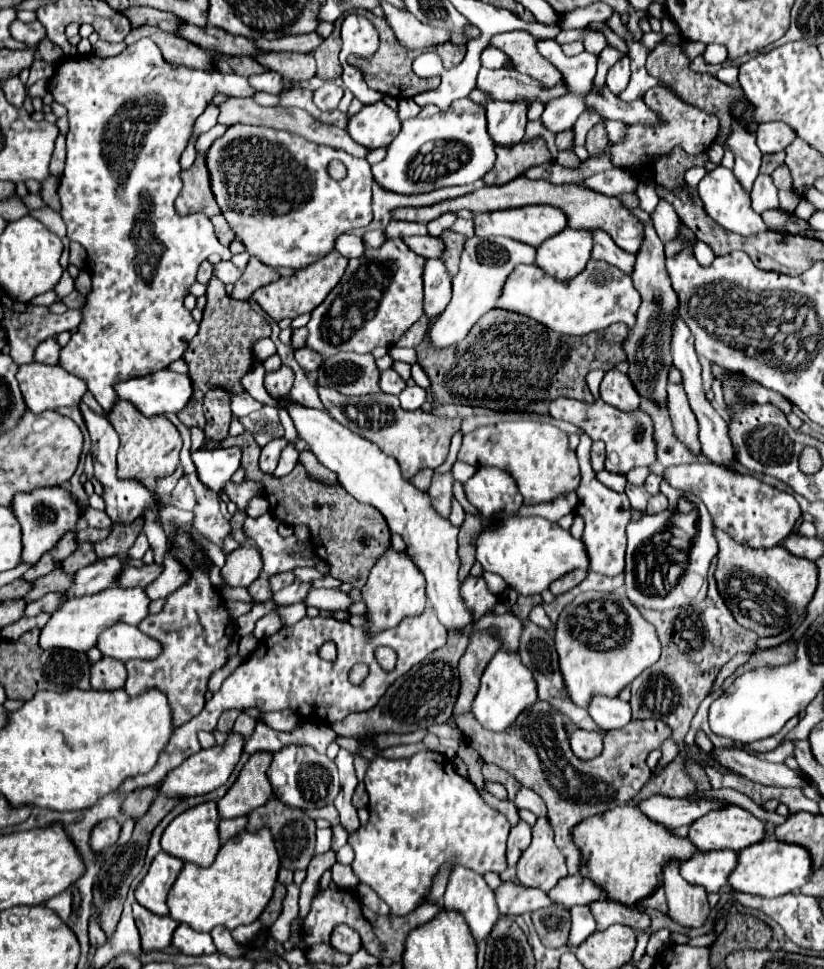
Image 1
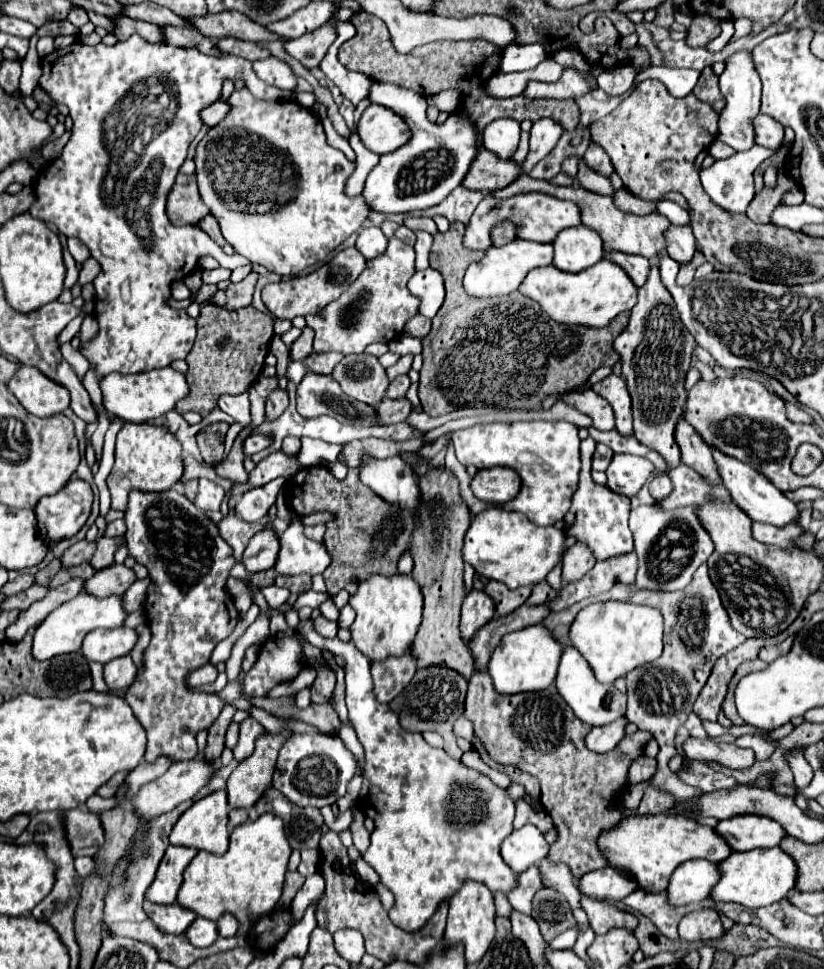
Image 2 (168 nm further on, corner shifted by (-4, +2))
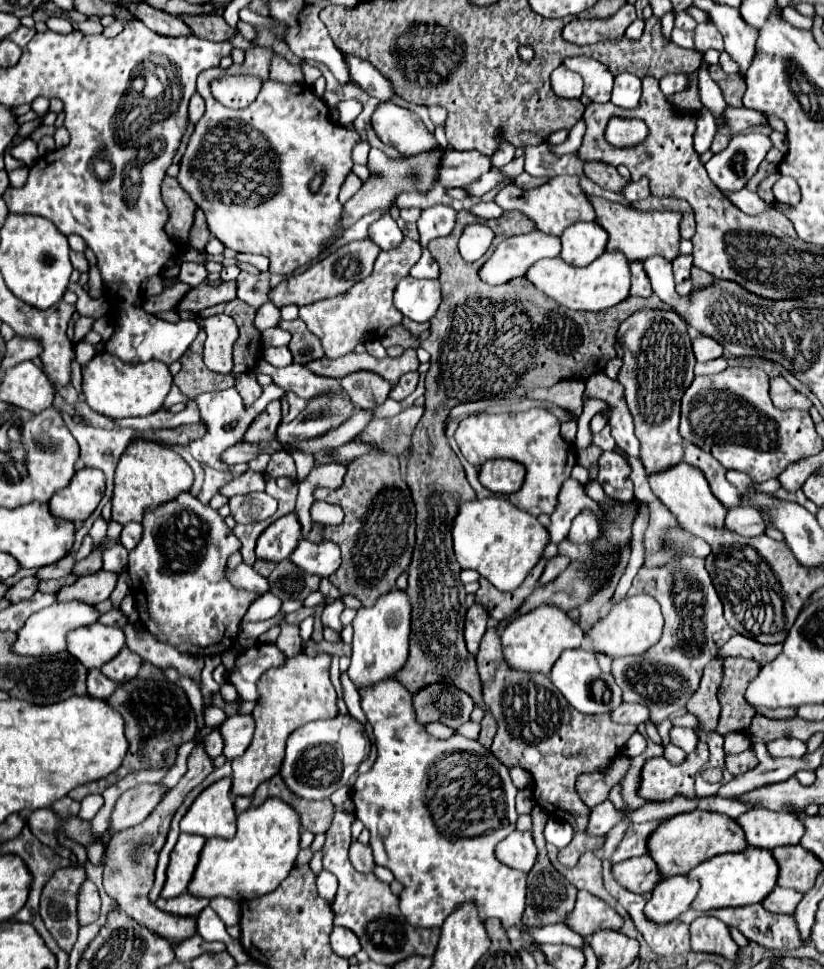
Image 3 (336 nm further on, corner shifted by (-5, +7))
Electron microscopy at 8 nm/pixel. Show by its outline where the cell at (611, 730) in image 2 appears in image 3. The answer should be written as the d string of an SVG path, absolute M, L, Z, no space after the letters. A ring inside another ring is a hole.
M621 703L613 713L611 713L615 723L631 723L631 725L641 725L649 721L649 711L647 707L639 703Z

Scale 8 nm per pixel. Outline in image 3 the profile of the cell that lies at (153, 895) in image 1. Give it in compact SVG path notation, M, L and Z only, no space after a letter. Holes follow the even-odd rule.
M187 833L179 835L179 841L171 853L167 881L161 891L161 897L171 899L171 897L187 891L187 885L199 863L199 853L201 853L205 841L207 839L203 839L201 835L187 835Z

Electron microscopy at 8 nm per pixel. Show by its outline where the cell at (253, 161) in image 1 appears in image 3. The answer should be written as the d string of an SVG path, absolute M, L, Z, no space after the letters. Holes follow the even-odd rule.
M251 47L251 49L247 49L245 61L243 61L241 65L233 63L233 65L227 67L227 69L217 67L219 71L217 71L217 75L213 75L213 77L221 77L221 75L257 75L257 77L265 79L259 97L257 97L249 107L239 109L239 111L227 109L227 107L223 107L219 101L213 99L213 95L209 93L209 69L199 75L199 79L197 79L197 93L205 99L205 107L207 107L207 109L205 109L205 115L201 117L201 121L195 125L195 131L193 131L193 135L191 135L191 139L189 139L189 145L187 145L187 151L185 151L183 157L181 157L181 163L179 163L181 169L179 169L177 181L179 181L179 185L191 195L191 199L195 201L195 205L203 209L205 219L207 219L207 227L209 227L211 235L215 235L227 249L233 249L233 251L239 251L239 253L259 253L259 255L265 255L265 257L271 261L269 273L287 275L287 273L293 273L295 269L303 267L303 265L309 265L311 261L315 261L315 259L321 255L321 251L325 249L325 243L327 243L333 235L337 235L337 227L339 227L337 223L339 223L341 213L343 213L343 205L337 201L337 195L339 195L339 189L341 189L345 177L349 175L349 171L351 171L351 167L353 167L351 151L353 151L353 147L361 141L361 137L359 137L359 133L357 133L355 129L345 129L343 125L335 123L335 121L331 119L331 111L329 111L327 103L325 103L321 97L317 97L315 91L313 91L309 85L305 85L305 83L279 83L279 81L271 81L271 79L269 79L271 55L275 55L275 51L269 49L269 47ZM319 173L325 175L325 177L323 177L323 183L321 183L321 189L319 189L319 193L311 193L311 191L309 191L309 183L311 183L311 179L313 179L315 175L319 175Z

